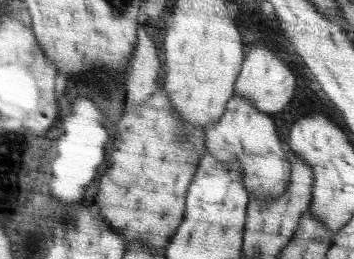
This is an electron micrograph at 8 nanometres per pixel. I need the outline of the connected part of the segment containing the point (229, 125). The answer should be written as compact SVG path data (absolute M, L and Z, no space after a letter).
M235 95L228 101L223 116L205 128L207 152L219 162L239 160L242 179L249 192L249 199L269 200L287 190L291 180L291 165L277 137L271 115L259 111L251 100Z

